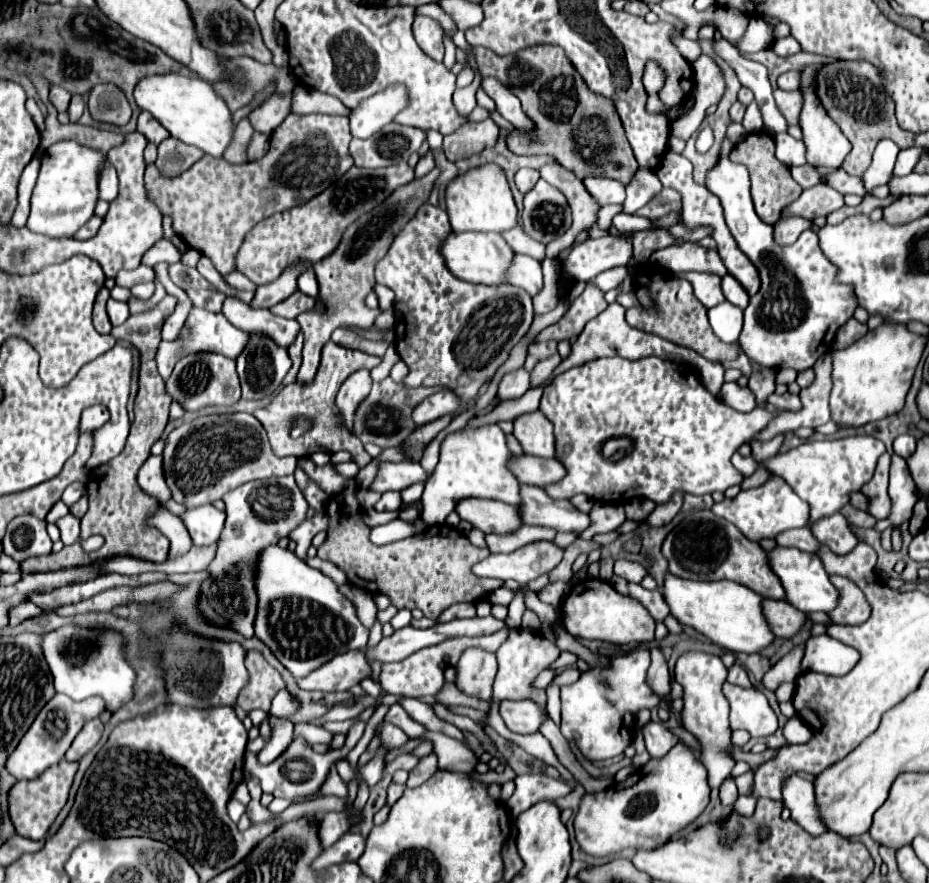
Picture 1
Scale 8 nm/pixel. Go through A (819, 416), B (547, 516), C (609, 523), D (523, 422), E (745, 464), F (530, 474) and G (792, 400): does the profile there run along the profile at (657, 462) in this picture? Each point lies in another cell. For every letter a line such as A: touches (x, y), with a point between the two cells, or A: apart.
A: touches (769, 423)
B: touches (555, 497)
C: touches (609, 502)
D: touches (553, 430)
E: touches (735, 467)
F: touches (563, 476)
G: touches (782, 408)

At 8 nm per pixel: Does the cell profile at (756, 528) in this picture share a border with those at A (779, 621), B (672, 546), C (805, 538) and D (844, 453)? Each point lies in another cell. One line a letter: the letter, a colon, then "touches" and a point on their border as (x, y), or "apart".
A: apart
B: touches (734, 525)
C: touches (790, 529)
D: touches (795, 493)

